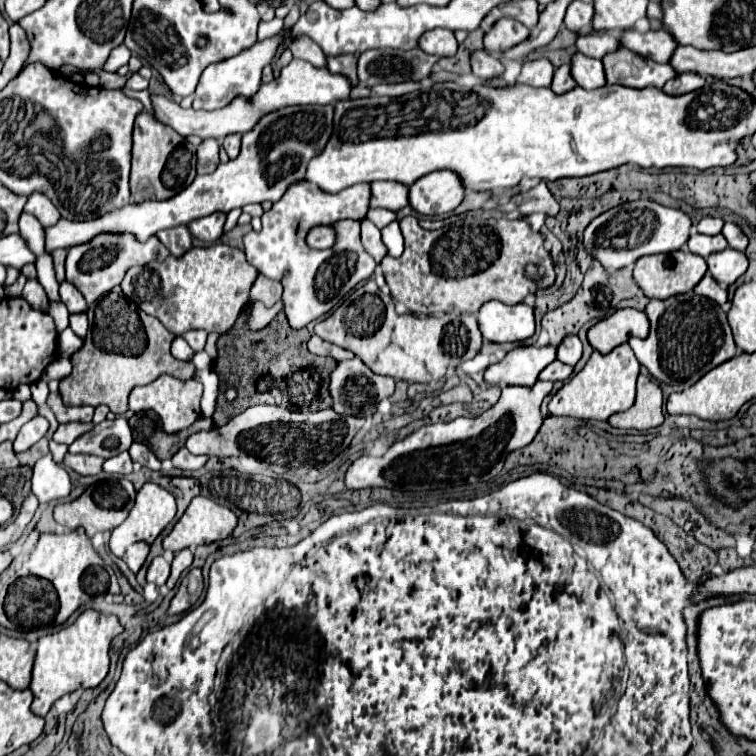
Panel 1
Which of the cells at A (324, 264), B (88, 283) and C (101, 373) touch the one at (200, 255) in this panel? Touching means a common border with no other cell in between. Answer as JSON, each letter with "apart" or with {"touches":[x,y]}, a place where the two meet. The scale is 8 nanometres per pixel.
{"A":{"touches":[248,262]},"B":{"touches":[142,265]},"C":{"touches":[152,316]}}

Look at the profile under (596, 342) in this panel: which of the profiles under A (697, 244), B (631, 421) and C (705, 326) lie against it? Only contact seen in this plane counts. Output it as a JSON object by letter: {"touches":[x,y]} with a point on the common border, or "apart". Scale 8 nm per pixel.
{"A":"apart","B":"apart","C":{"touches":[649,329]}}

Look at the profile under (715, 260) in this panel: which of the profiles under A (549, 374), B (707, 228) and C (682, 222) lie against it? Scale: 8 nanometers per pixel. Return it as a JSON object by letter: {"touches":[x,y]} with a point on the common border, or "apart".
{"A":"apart","B":"apart","C":"apart"}

